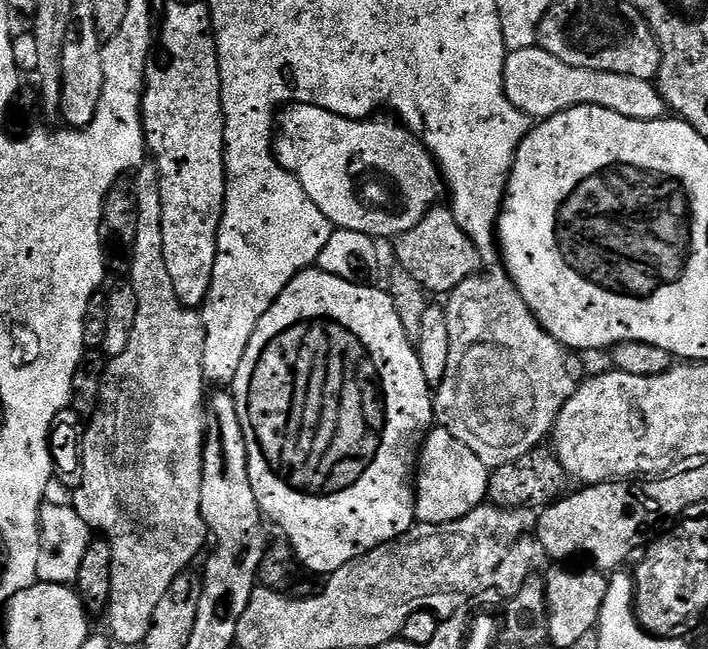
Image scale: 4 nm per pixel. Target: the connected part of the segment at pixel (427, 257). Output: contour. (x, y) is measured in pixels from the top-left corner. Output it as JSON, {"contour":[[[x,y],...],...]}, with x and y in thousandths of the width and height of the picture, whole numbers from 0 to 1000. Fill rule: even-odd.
{"contour":[[[617,317],[606,324],[602,336],[596,336],[596,342],[585,348],[585,354],[564,365],[558,376],[558,405],[572,413],[606,453],[640,450],[643,444],[653,441],[653,435],[658,435],[658,428],[679,418],[678,384],[669,379],[669,373],[664,373],[653,348],[647,348],[637,319],[633,317]]]}

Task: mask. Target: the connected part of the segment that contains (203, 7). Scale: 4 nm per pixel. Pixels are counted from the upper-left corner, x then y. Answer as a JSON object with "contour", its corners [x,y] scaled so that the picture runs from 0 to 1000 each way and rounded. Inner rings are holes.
{"contour":[[[292,5],[243,6],[232,18],[232,45],[223,49],[223,72],[218,91],[210,97],[203,119],[203,214],[206,227],[218,242],[218,259],[226,268],[226,304],[229,305],[229,376],[234,398],[234,416],[240,416],[240,428],[246,435],[246,453],[251,453],[251,465],[261,475],[281,476],[294,456],[297,435],[302,428],[302,404],[305,402],[305,368],[311,344],[316,334],[316,307],[319,305],[319,268],[316,267],[316,177],[314,176],[314,151],[311,149],[311,97],[305,82],[305,55],[299,49],[299,25],[294,18]]]}

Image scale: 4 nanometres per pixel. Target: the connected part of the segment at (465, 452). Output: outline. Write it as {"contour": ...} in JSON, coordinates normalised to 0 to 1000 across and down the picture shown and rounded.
{"contour":[[[612,658],[593,693],[588,747],[588,800],[593,807],[634,807],[662,795],[689,770],[692,723],[664,693],[653,687],[641,669],[627,659]]]}

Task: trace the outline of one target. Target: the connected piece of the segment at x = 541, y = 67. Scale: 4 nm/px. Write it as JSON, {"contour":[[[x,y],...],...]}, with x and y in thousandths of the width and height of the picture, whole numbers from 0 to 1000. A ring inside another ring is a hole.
{"contour":[[[760,71],[718,82],[712,97],[712,137],[726,165],[757,188],[775,185],[782,176],[814,163],[850,163],[891,185],[935,185],[941,179],[941,162],[922,125],[805,102]]]}

